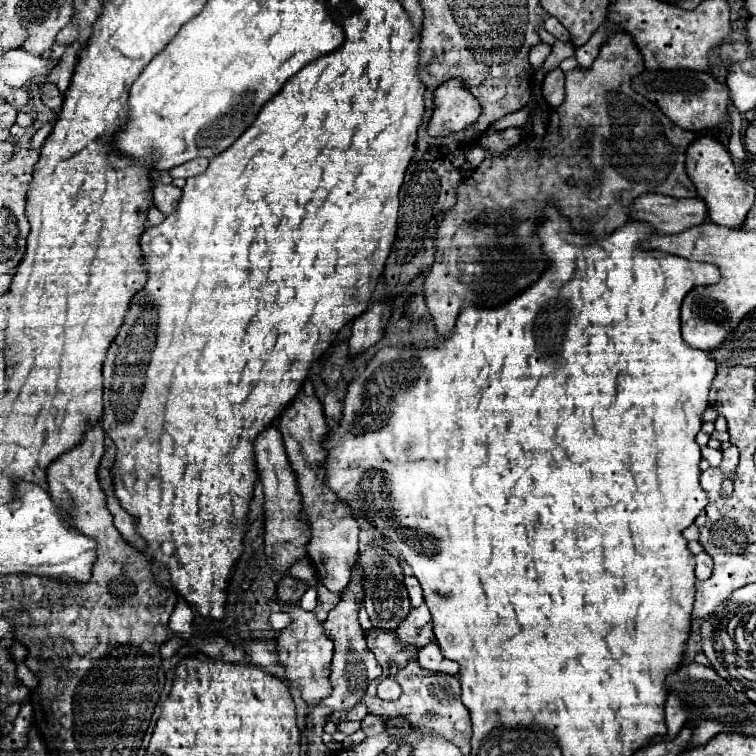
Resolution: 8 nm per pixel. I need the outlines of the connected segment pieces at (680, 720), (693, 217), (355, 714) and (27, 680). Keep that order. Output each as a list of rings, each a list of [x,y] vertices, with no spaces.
[[[668,697],[666,699],[666,735],[656,735],[652,739],[652,743],[656,741],[670,741],[674,739],[674,735],[678,735],[678,731],[682,729],[682,725],[686,723],[686,713],[682,711],[682,705],[678,703],[678,697]]]
[[[642,195],[630,209],[630,219],[648,221],[658,233],[682,233],[706,221],[708,207],[700,197],[676,199],[668,195]]]
[[[360,701],[354,709],[350,709],[350,711],[342,711],[342,713],[338,713],[338,717],[340,719],[350,719],[350,721],[360,721],[360,719],[364,719],[368,715],[368,709],[366,709],[366,705]]]
[[[18,663],[18,667],[16,667],[16,675],[18,675],[18,679],[26,685],[26,687],[36,687],[36,677],[32,675],[32,671],[24,665],[24,663]]]

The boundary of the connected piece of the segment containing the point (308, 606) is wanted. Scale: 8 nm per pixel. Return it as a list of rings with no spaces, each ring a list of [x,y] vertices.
[[[312,585],[306,593],[304,593],[304,597],[300,599],[300,605],[302,605],[302,609],[306,609],[306,611],[312,611],[314,607],[316,607],[316,597],[318,597],[318,591],[316,591],[316,585]]]

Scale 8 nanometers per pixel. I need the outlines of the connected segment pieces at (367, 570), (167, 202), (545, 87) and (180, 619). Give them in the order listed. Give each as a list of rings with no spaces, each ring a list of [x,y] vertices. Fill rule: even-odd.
[[[368,545],[358,555],[358,569],[362,571],[362,587],[364,587],[364,605],[370,615],[370,621],[376,629],[394,631],[410,613],[410,599],[404,585],[404,573],[400,561],[390,555],[380,545]]]
[[[156,183],[152,189],[152,199],[154,205],[168,215],[170,211],[174,211],[174,203],[178,203],[178,199],[182,197],[182,191],[176,185],[164,185],[164,183]]]
[[[562,69],[548,71],[544,81],[542,81],[542,95],[548,101],[550,107],[558,107],[564,99],[564,73]]]
[[[178,597],[178,605],[170,617],[170,623],[168,627],[176,633],[184,633],[184,635],[190,635],[192,633],[192,617],[194,617],[194,611],[192,607],[182,599]]]

